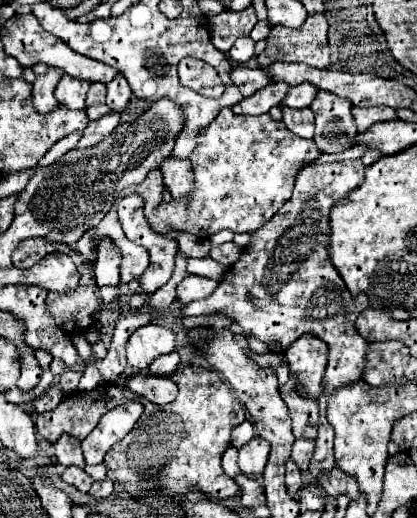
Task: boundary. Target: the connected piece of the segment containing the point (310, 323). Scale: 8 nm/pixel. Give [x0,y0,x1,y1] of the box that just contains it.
[180,160,368,394]

